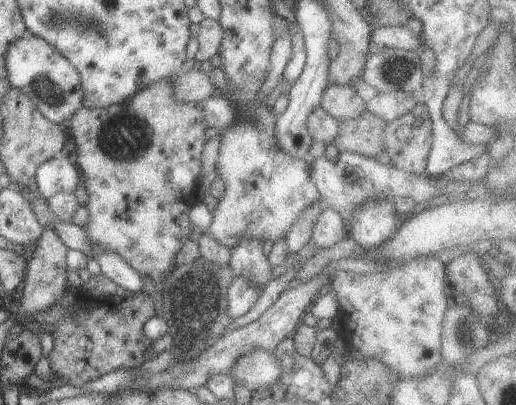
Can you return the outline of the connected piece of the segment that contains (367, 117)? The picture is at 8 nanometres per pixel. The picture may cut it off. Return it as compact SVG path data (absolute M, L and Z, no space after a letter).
M364 109L357 118L338 121L339 134L331 145L339 153L347 151L374 158L384 148L382 134L385 124L386 121Z

